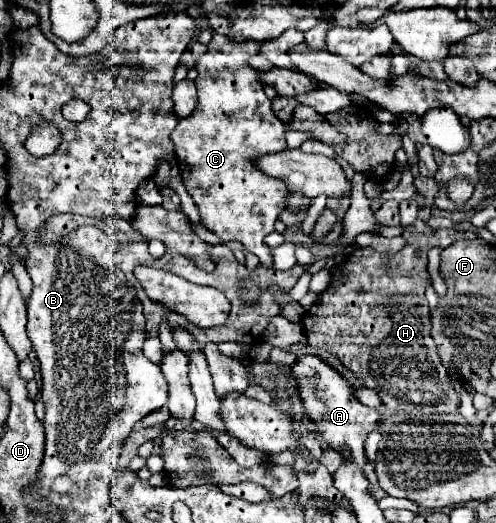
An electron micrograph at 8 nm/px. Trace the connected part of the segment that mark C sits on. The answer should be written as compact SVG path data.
M213 34L209 43L209 53L205 53L195 62L195 68L199 72L195 86L197 86L197 106L189 118L181 118L175 130L171 132L171 140L175 144L175 156L177 166L181 170L183 184L197 204L199 210L199 222L217 234L221 242L237 240L245 246L247 252L255 254L259 262L265 268L271 268L271 254L269 246L263 244L263 238L273 232L273 224L279 216L279 212L285 208L285 196L287 186L285 182L279 182L277 178L269 178L261 174L255 166L251 166L251 160L259 154L273 154L279 150L285 150L285 124L273 114L271 100L267 98L261 82L257 82L257 70L247 66L247 60L257 54L257 48L261 44L257 42L229 42L229 38L221 34Z

